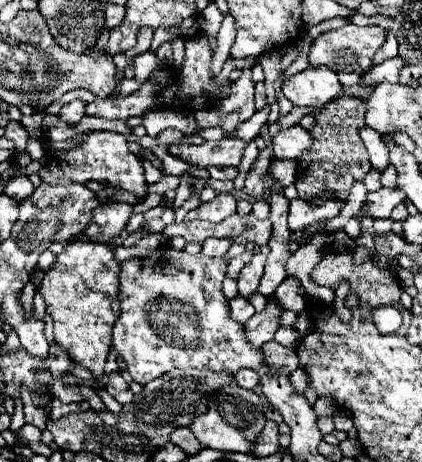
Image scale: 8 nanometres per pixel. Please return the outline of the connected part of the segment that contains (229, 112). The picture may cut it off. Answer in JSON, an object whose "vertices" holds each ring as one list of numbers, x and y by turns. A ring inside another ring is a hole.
{"vertices":[[244,68,230,90,230,96,220,104,214,104,214,108,210,106,208,110,196,112,194,118,198,120,198,126,220,126,226,136,232,136,254,112,254,84,250,80,250,68]]}

